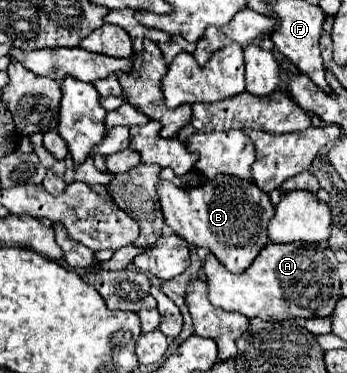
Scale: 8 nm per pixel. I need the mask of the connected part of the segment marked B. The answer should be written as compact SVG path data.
M222 175L202 187L180 189L170 181L160 181L158 199L166 225L172 227L188 245L210 249L232 273L244 273L268 245L266 227L274 217L274 207L268 193L258 189L254 183Z

